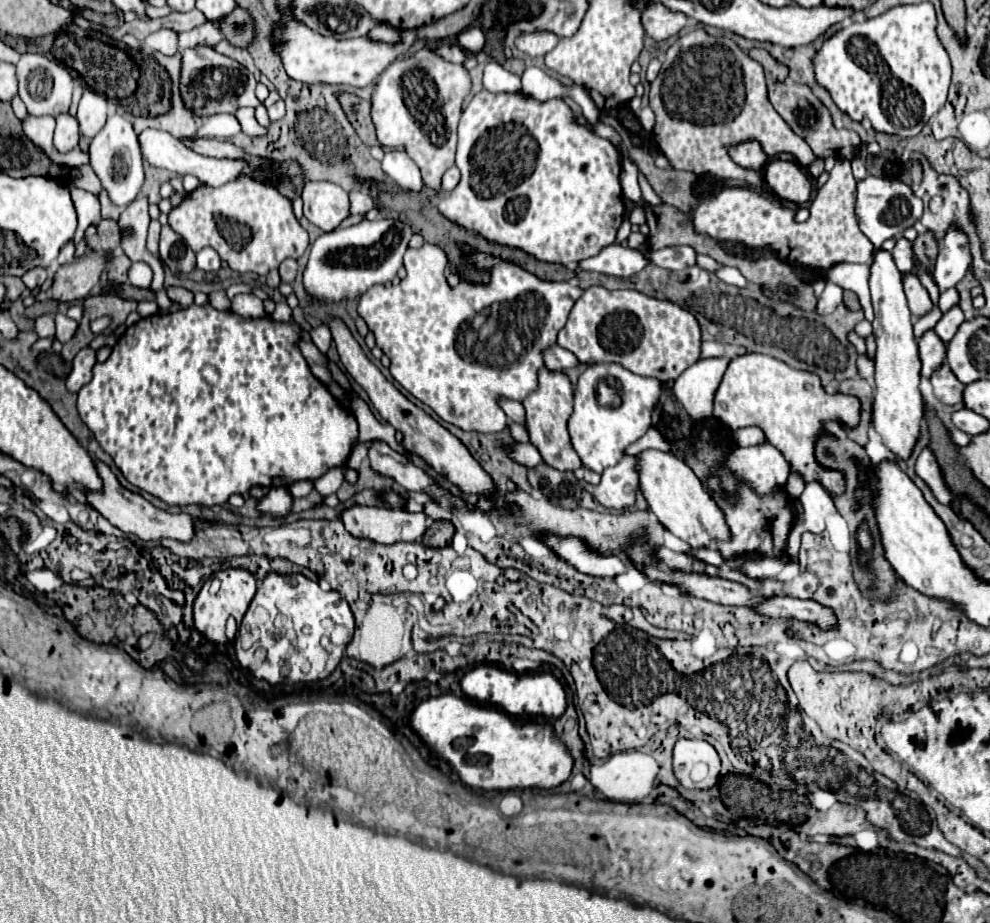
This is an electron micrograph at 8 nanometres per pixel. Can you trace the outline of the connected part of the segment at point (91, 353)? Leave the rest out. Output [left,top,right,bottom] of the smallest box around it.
[67,347,97,393]

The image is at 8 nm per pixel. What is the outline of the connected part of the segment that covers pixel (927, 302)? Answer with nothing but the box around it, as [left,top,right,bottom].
[903,273,933,317]

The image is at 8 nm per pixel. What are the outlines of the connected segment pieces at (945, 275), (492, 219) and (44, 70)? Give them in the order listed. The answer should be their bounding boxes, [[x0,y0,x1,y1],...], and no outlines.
[[935,225,973,291],[439,91,623,267],[17,53,73,117]]

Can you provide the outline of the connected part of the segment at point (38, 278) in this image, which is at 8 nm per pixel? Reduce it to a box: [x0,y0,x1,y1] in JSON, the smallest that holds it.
[23,267,47,289]

